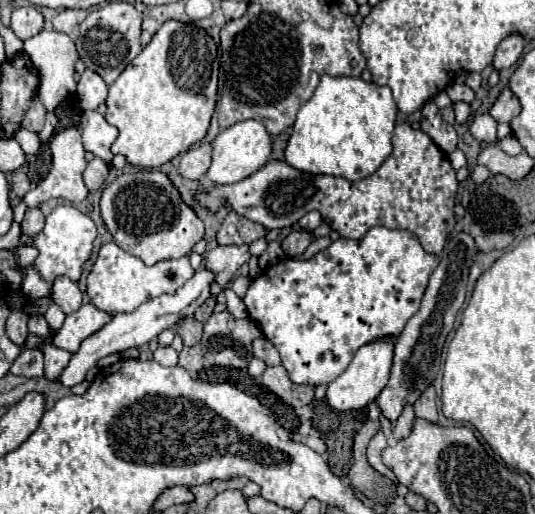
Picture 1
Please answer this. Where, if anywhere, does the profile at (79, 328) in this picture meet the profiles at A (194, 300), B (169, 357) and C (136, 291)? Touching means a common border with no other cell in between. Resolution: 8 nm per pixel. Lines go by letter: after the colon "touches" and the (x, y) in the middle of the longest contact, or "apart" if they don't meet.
A: touches (91, 334)
B: apart
C: touches (99, 308)

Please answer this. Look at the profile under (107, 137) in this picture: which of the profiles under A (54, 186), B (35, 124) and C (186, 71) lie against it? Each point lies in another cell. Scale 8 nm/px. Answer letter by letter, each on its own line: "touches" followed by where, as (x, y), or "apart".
A: touches (81, 139)
B: apart
C: touches (116, 133)

